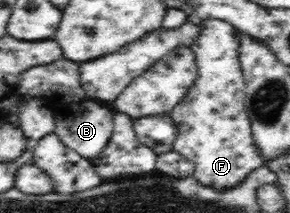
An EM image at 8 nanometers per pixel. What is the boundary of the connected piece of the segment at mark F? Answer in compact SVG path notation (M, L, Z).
M197 20L202 26L199 38L189 46L195 63L197 78L183 104L173 108L171 118L177 126L173 148L195 162L193 177L207 187L222 191L234 187L253 170L264 167L266 160L253 140L251 123L245 109L245 79L240 67L237 30L225 21Z

